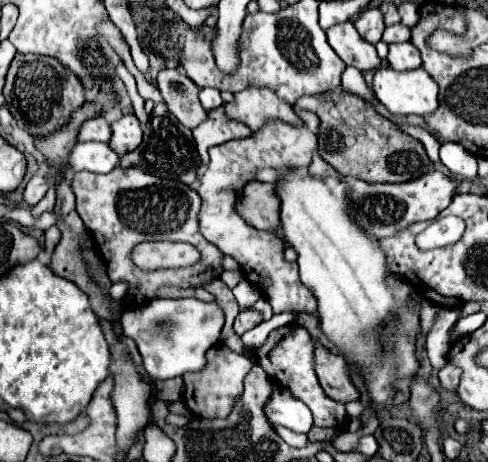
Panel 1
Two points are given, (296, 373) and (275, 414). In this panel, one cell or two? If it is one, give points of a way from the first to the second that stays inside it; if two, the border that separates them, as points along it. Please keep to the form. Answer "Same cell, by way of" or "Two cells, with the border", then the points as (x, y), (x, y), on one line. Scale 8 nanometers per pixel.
Two cells, with the border (283, 387), (288, 388), (297, 399), (301, 399), (309, 407), (314, 425)

